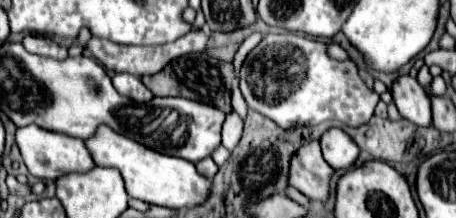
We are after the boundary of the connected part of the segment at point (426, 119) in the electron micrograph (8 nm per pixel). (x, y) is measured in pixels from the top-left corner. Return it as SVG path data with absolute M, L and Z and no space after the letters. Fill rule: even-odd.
M400 75L392 83L390 91L394 97L394 105L398 107L398 111L404 119L408 119L420 127L432 125L432 111L430 111L428 97L414 77Z

